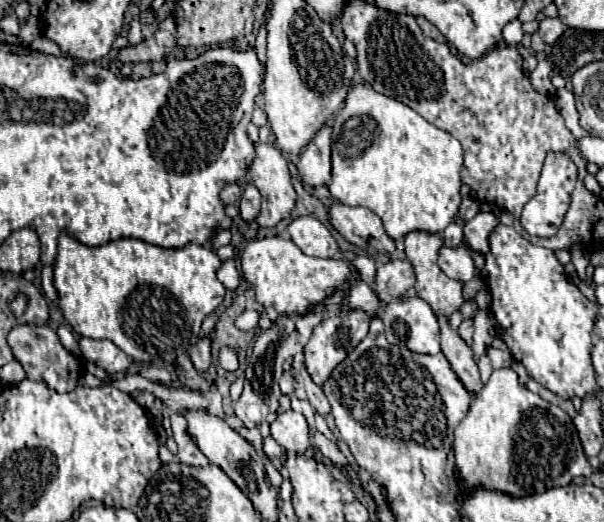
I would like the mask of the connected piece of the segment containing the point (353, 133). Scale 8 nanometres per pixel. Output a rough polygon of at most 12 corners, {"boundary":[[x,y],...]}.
{"boundary":[[369,84],[333,122],[329,190],[393,240],[459,214],[455,136]]}

